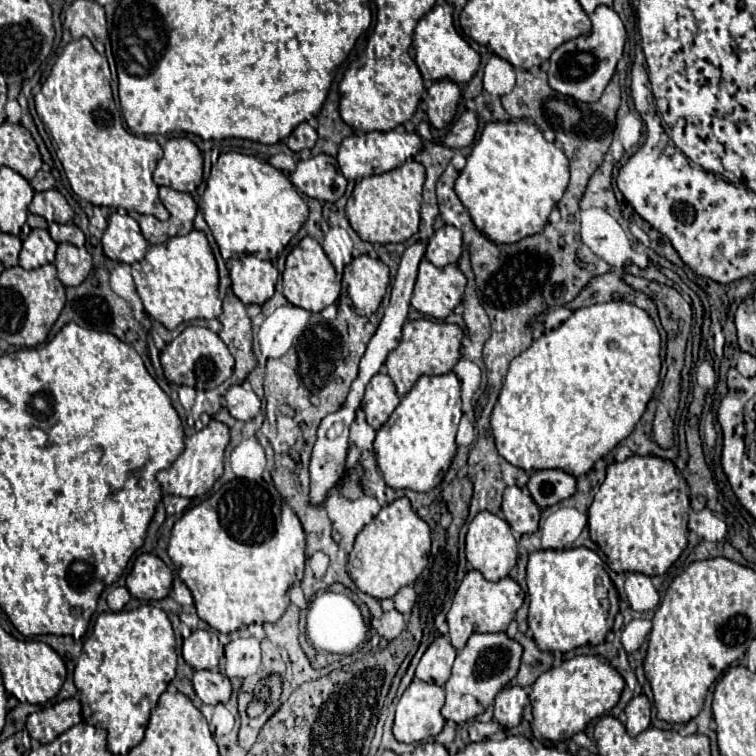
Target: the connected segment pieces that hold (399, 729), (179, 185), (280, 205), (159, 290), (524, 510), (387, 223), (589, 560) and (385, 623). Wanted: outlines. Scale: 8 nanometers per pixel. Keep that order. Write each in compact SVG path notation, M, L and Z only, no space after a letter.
M413 678L395 710L395 738L405 744L435 738L445 726L441 716L443 702L445 692L441 686Z
M171 138L163 146L163 152L153 172L153 182L191 194L203 180L203 156L199 148L187 138Z
M229 152L221 154L211 168L203 194L203 216L223 260L243 254L273 260L305 224L309 208L283 172L253 156Z
M191 230L185 236L175 236L165 244L151 246L147 256L131 266L131 274L145 312L167 330L175 330L179 324L197 318L211 320L221 312L217 264L201 230Z
M509 486L503 492L503 514L517 534L533 534L539 528L537 504L517 486Z
M409 158L405 164L401 164L391 172L363 178L355 186L345 207L351 228L365 242L379 242L379 244L405 242L418 231L423 182L425 182L425 168L413 158Z
M589 548L569 550L539 550L527 562L527 588L529 588L529 628L537 646L543 652L569 652L579 646L597 646L613 628L613 618L619 612L619 596L613 580L605 572L605 564Z
M397 610L383 612L383 616L381 616L381 620L379 620L379 622L381 622L381 624L379 624L377 632L379 632L383 638L387 638L387 640L397 638L397 636L403 632L403 628L405 628L403 616L401 616Z

